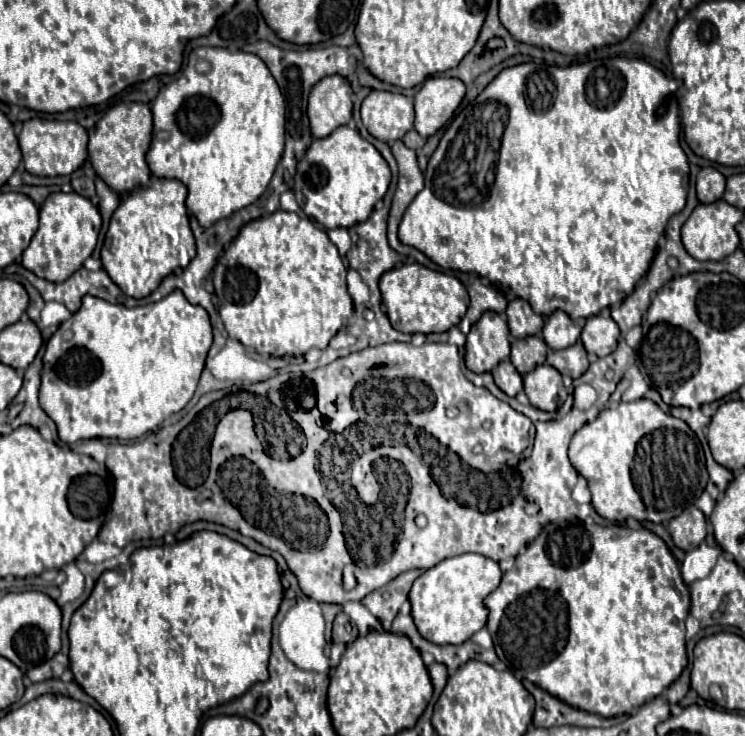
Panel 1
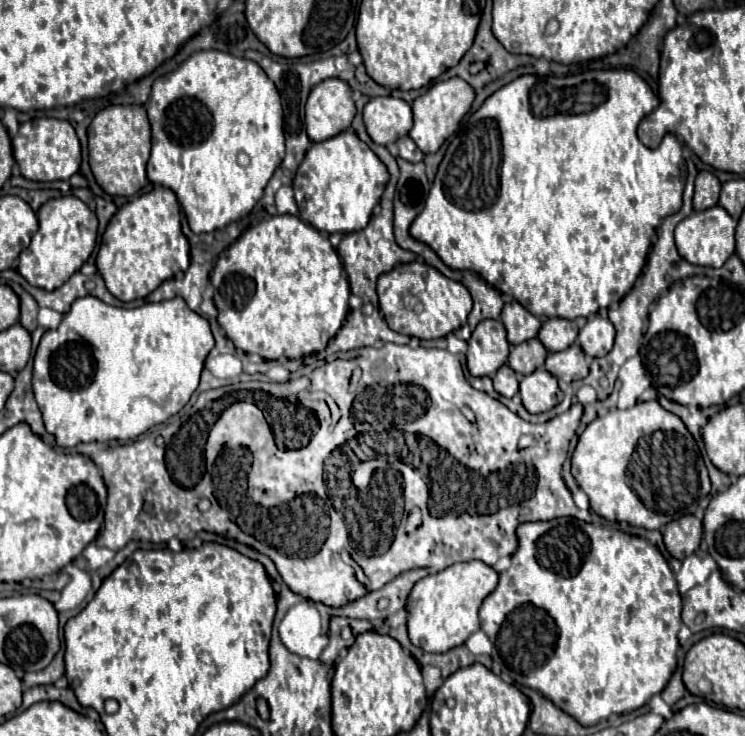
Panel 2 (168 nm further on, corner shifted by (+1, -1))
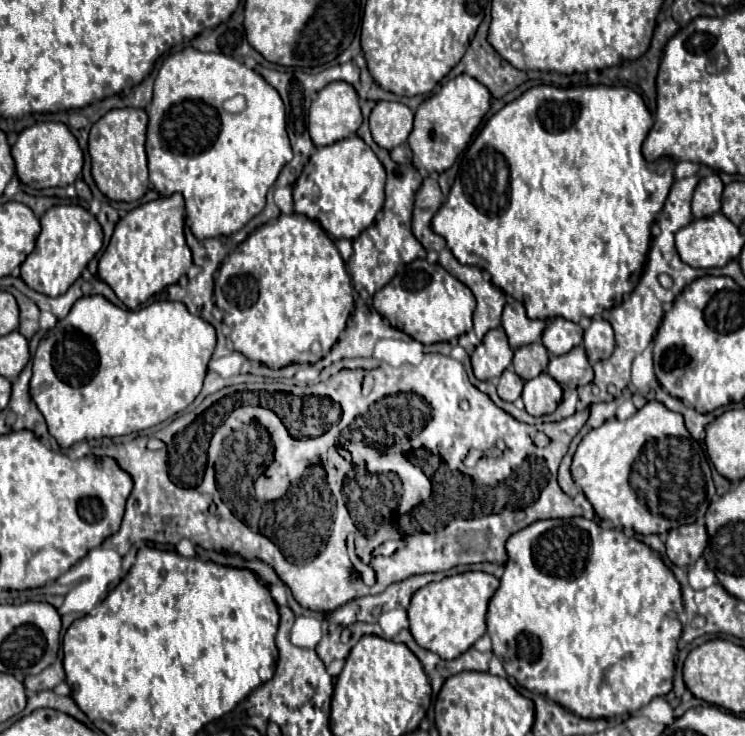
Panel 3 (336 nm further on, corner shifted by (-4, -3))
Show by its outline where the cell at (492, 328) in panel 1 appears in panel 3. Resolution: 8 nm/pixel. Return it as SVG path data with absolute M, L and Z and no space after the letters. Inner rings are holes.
M503 329L487 331L481 345L471 355L473 371L477 373L477 379L481 379L481 381L499 377L509 367L511 359L513 359L513 349L509 347L507 335Z

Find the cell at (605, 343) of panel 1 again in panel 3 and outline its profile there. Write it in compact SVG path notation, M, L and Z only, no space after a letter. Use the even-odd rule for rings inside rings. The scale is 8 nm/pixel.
M593 319L583 337L583 349L587 351L589 361L595 363L607 359L613 353L613 347L615 347L615 337L609 321Z

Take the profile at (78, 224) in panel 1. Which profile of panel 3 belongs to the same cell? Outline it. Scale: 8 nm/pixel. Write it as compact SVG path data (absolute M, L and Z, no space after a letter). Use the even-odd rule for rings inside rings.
M55 205L41 217L41 233L37 237L33 253L21 265L21 279L37 293L59 297L79 279L101 245L101 225L87 209L79 205Z

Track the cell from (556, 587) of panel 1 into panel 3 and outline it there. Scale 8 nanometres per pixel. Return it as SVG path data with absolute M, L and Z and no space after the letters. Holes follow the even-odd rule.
M585 517L535 521L523 531L511 535L507 539L505 549L507 549L505 573L499 579L499 587L493 593L487 607L487 635L493 641L493 653L503 663L509 677L513 677L521 687L541 693L547 699L567 707L569 711L575 711L575 715L583 715L587 719L607 719L623 713L635 713L639 707L647 705L653 697L661 697L671 691L677 641L681 637L679 615L683 613L683 597L681 597L681 585L677 583L675 575L655 551L651 551L645 543L637 539L629 539L623 531L603 529Z

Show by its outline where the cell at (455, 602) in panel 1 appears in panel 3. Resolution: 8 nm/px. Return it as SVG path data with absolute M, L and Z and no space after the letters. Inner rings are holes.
M467 571L467 573L451 575L437 583L429 583L421 587L411 597L411 605L407 609L411 635L423 649L435 651L441 659L459 657L481 635L485 635L487 603L497 587L499 587L499 579L483 571Z

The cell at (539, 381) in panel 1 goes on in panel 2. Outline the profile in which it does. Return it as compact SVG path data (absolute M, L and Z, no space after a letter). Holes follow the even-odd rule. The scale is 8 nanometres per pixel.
M544 367L536 369L532 375L522 377L520 395L522 395L524 407L530 413L550 411L564 398L564 393L559 388L556 377L550 371L546 371Z

